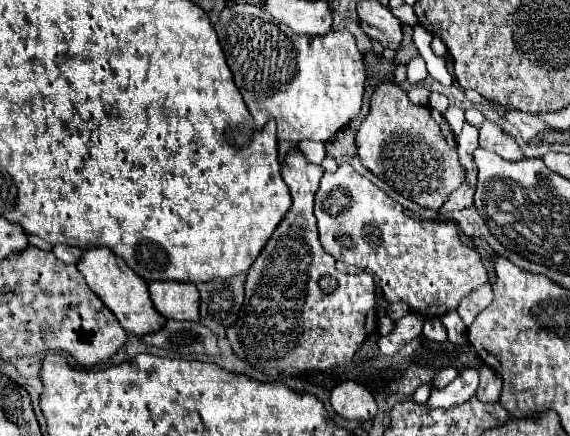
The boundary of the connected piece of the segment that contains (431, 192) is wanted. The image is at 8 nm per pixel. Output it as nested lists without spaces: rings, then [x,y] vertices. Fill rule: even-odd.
[[[383,81],[373,91],[371,109],[355,135],[355,145],[363,167],[405,199],[433,211],[439,211],[461,185],[461,179],[465,179],[465,171],[457,159],[455,135],[445,117],[431,107],[413,105],[407,91],[393,81]]]

